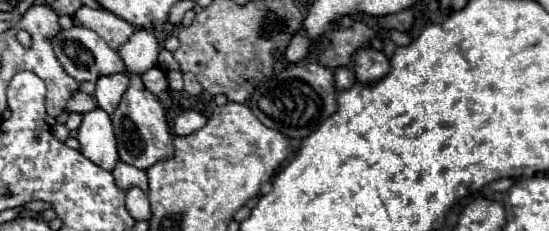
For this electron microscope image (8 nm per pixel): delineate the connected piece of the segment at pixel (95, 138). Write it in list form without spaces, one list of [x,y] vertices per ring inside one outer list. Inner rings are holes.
[[[102,108],[84,114],[78,128],[78,142],[82,154],[108,172],[112,172],[120,160],[110,116]]]

